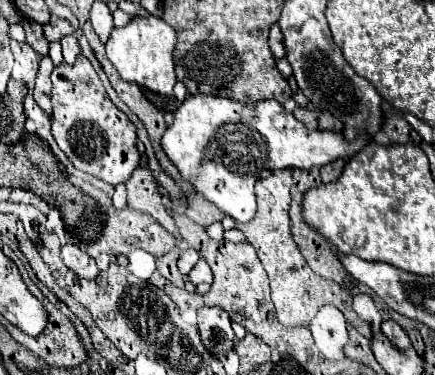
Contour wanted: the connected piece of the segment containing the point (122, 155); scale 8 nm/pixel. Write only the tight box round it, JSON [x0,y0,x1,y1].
[52,56,140,186]

